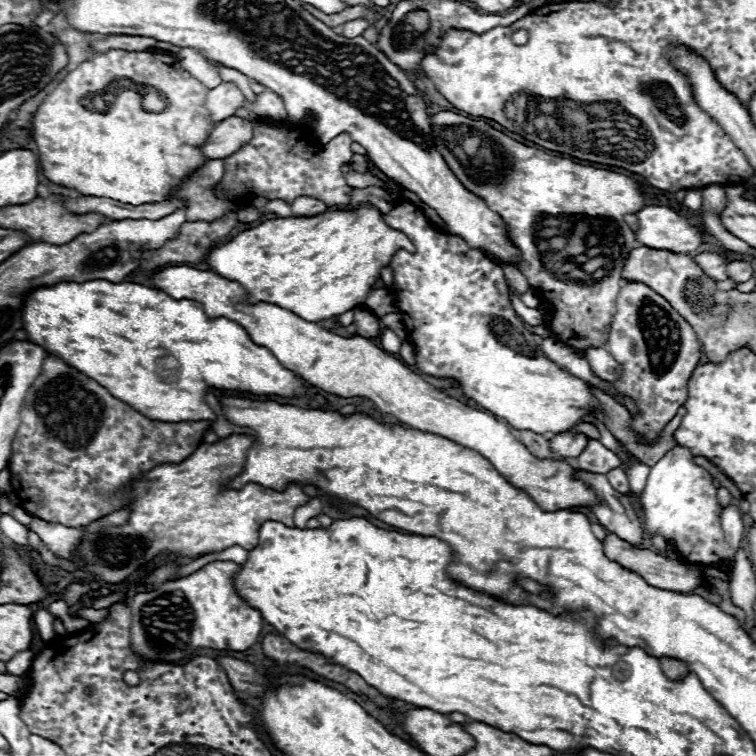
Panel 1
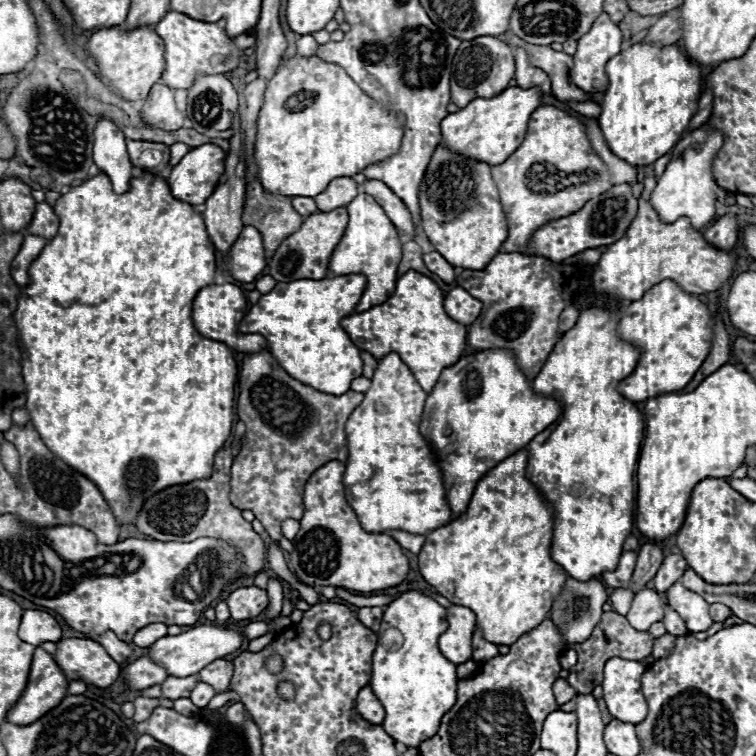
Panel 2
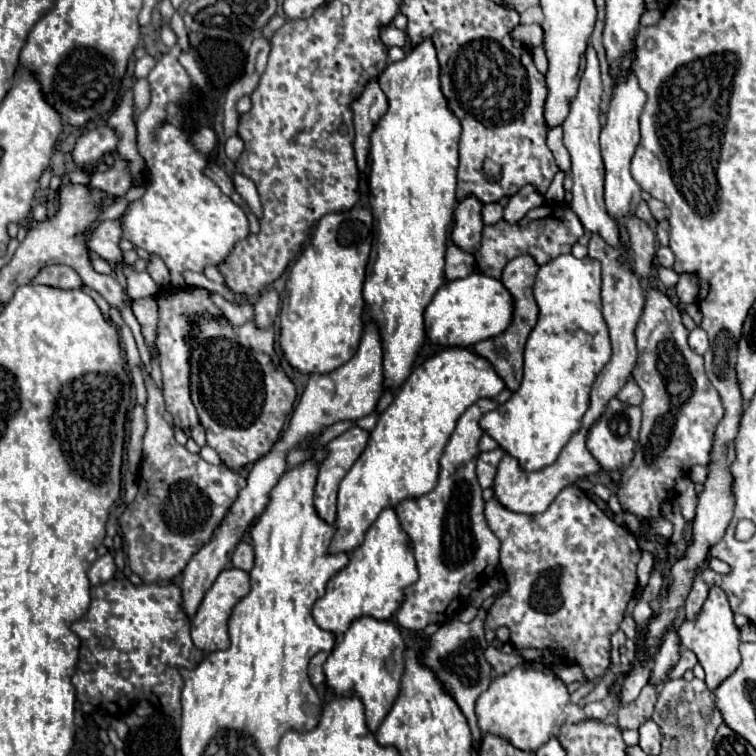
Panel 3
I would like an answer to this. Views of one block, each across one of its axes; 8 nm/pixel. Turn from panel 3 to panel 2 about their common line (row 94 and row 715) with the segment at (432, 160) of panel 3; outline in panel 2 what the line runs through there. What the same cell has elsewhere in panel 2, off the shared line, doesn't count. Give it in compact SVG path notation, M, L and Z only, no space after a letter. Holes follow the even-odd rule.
M418 590L404 592L384 608L378 646L372 656L370 686L386 710L384 730L408 748L418 748L420 742L432 738L440 726L440 718L456 702L456 664L446 660L438 650L438 638L446 628L446 608ZM392 632L398 634L396 642Z

